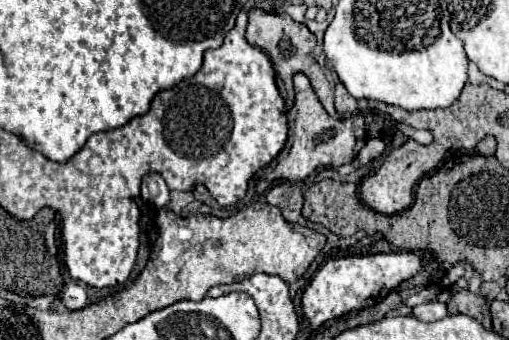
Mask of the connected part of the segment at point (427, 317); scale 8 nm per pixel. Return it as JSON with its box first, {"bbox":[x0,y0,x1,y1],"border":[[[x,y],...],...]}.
{"bbox":[413,302,447,322],"border":[[[427,302],[413,308],[413,316],[421,322],[435,322],[447,316],[447,306],[441,302]]]}

